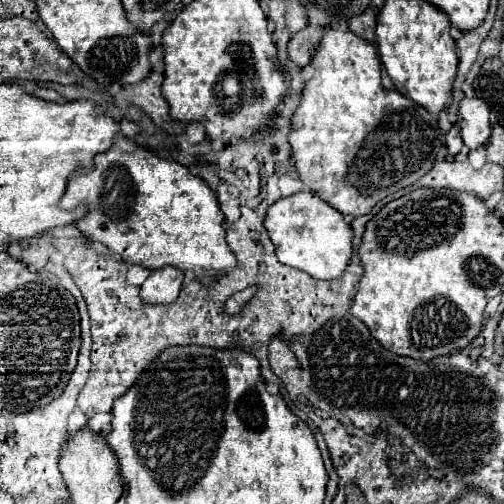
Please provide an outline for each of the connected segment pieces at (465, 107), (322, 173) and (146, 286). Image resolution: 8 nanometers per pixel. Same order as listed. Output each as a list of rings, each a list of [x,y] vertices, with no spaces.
[[[465,98],[457,112],[457,126],[469,150],[485,146],[491,138],[489,106],[481,98]]]
[[[327,28],[311,66],[315,68],[315,74],[305,84],[303,100],[293,116],[293,130],[289,134],[297,174],[311,192],[341,210],[345,216],[357,218],[369,214],[377,202],[415,184],[431,170],[443,146],[437,116],[397,90],[383,88],[377,48],[353,32]]]
[[[175,266],[153,270],[141,286],[141,298],[147,304],[169,304],[179,296],[185,274]]]

